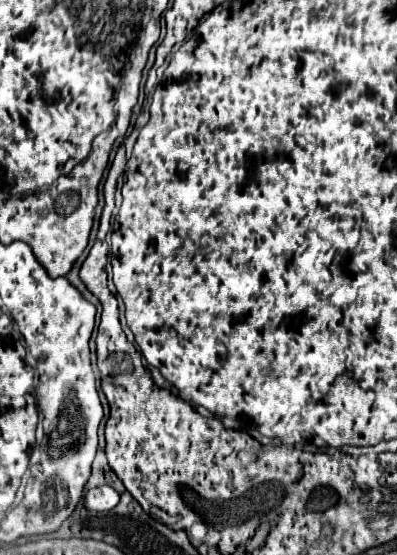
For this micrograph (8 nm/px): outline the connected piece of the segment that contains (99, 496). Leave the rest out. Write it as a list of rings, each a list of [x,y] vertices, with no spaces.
[[[98,486],[86,494],[86,508],[94,512],[112,510],[120,502],[120,494],[112,486]]]

